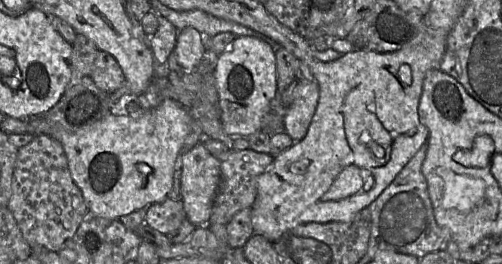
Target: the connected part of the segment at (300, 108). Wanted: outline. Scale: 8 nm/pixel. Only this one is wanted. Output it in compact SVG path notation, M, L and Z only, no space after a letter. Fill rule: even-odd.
M313 80L298 82L293 101L284 117L284 131L295 141L307 134L319 99L319 85Z

